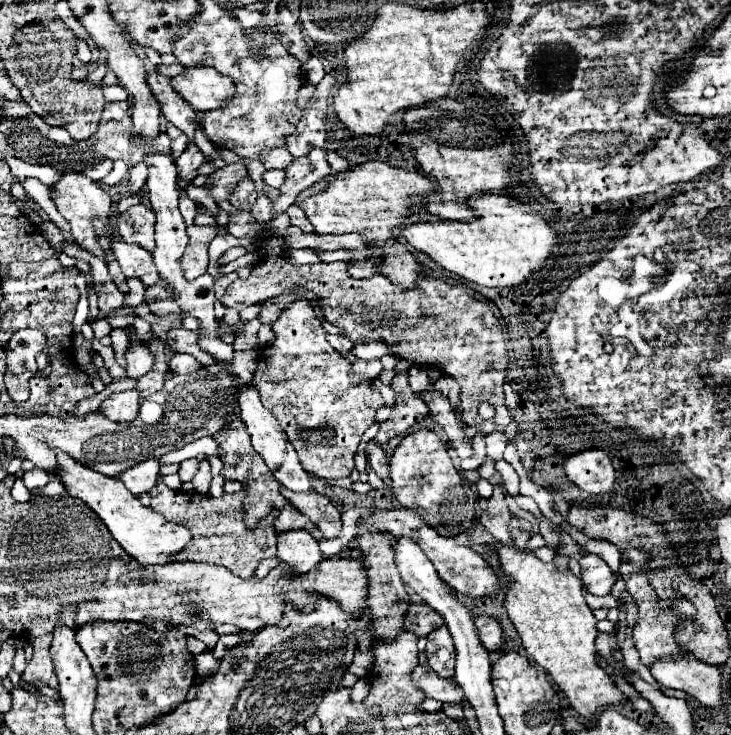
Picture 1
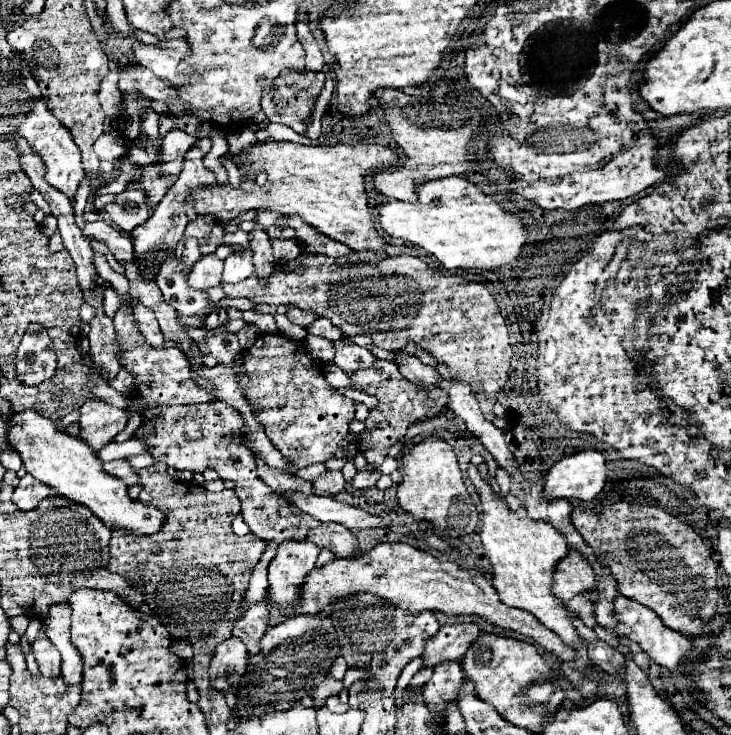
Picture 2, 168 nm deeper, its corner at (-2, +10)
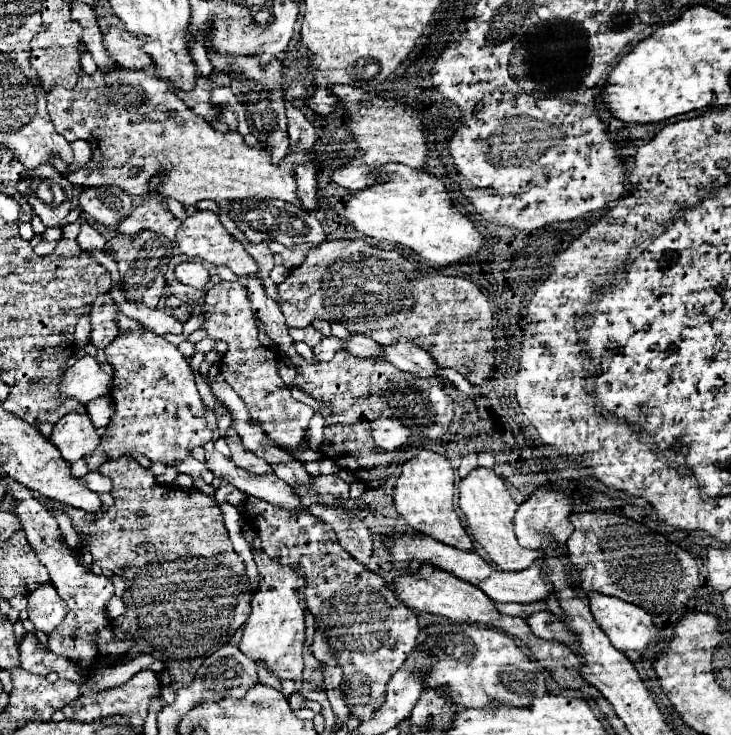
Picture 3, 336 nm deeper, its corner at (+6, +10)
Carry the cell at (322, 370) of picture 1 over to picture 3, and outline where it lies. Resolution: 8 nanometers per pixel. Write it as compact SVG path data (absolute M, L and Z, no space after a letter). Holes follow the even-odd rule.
M220 281L206 293L204 311L210 319L204 323L208 337L228 343L228 351L220 361L220 373L230 383L230 387L238 393L244 405L250 411L250 417L258 421L264 433L276 441L276 445L296 459L298 445L304 441L308 433L310 419L314 417L314 409L296 401L278 375L278 359L280 355L272 349L264 347L258 340L258 328L253 319L248 293L238 281Z

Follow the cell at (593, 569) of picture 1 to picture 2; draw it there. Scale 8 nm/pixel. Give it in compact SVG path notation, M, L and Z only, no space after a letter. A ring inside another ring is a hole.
M568 551L568 557L564 557L560 565L556 565L552 593L556 593L556 597L560 597L562 601L568 601L580 593L588 593L594 583L596 577L588 561L584 561L580 553Z

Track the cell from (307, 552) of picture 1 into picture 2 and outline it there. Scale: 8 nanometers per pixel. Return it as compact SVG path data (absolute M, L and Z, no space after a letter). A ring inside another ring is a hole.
M286 541L278 547L278 553L268 565L266 597L268 597L268 603L272 605L268 611L268 627L274 627L284 619L288 619L290 615L294 615L294 609L300 603L300 587L304 585L308 573L316 567L318 553L320 549L310 541Z

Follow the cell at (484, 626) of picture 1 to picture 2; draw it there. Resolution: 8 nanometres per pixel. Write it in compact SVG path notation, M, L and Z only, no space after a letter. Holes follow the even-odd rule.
M456 623L444 625L440 631L428 639L422 653L422 667L436 667L448 661L460 661L466 653L468 645L482 635L482 631L474 623Z

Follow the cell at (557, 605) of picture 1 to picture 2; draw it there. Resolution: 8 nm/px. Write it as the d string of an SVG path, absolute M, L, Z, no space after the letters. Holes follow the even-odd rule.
M470 469L470 479L480 495L482 501L482 545L484 553L490 559L492 565L492 585L498 591L500 599L510 605L524 609L532 613L544 627L554 631L566 645L576 649L576 659L562 663L562 673L566 679L580 689L584 695L590 695L596 691L598 683L584 673L590 669L588 667L588 655L584 649L584 641L580 641L572 619L576 617L572 611L562 607L562 601L556 599L550 589L552 589L552 575L556 563L568 555L568 543L552 525L546 525L544 521L531 519L527 515L526 509L514 495L496 495L490 485L478 475L476 469Z

